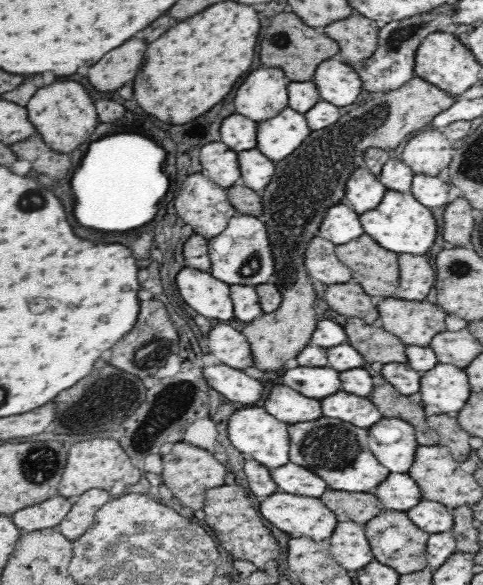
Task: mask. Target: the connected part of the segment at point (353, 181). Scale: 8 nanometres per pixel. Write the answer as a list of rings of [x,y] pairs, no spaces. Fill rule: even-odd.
[[[363,165],[352,171],[345,186],[346,196],[343,201],[348,202],[348,206],[352,206],[359,216],[378,207],[387,192],[379,177]]]

